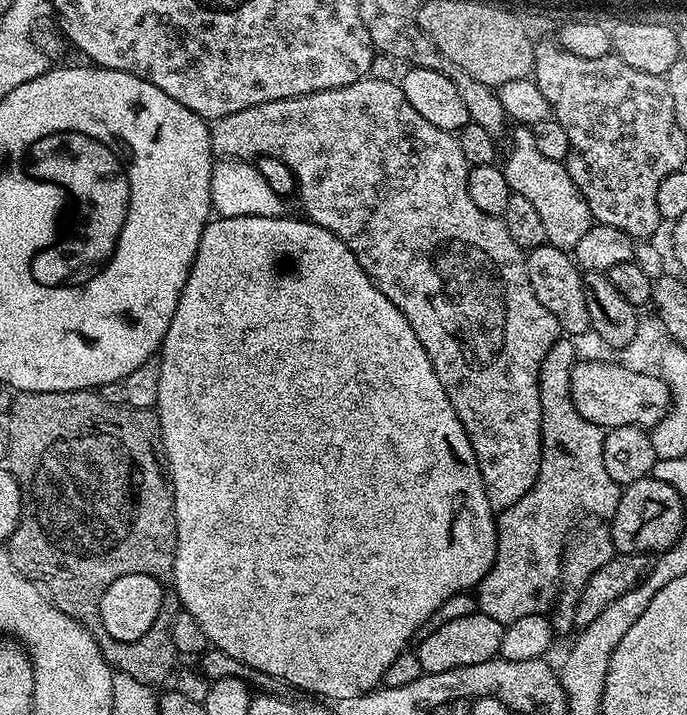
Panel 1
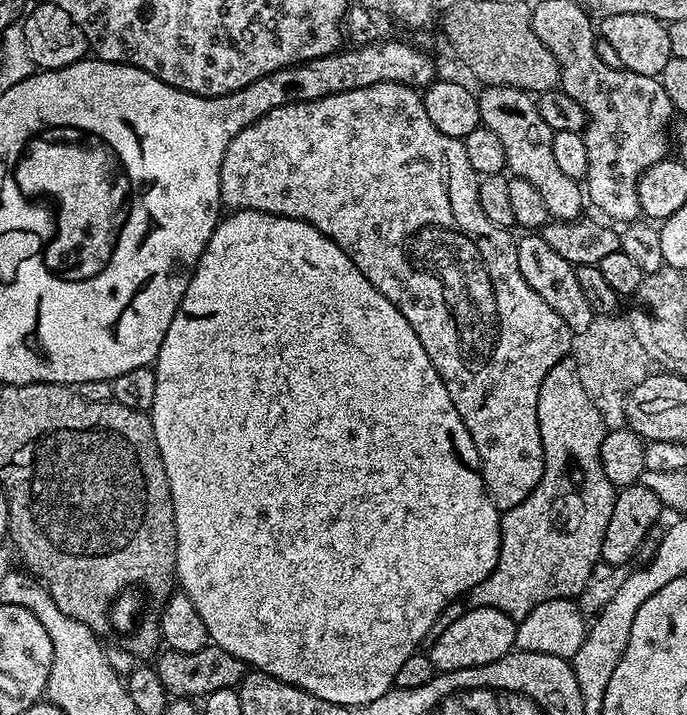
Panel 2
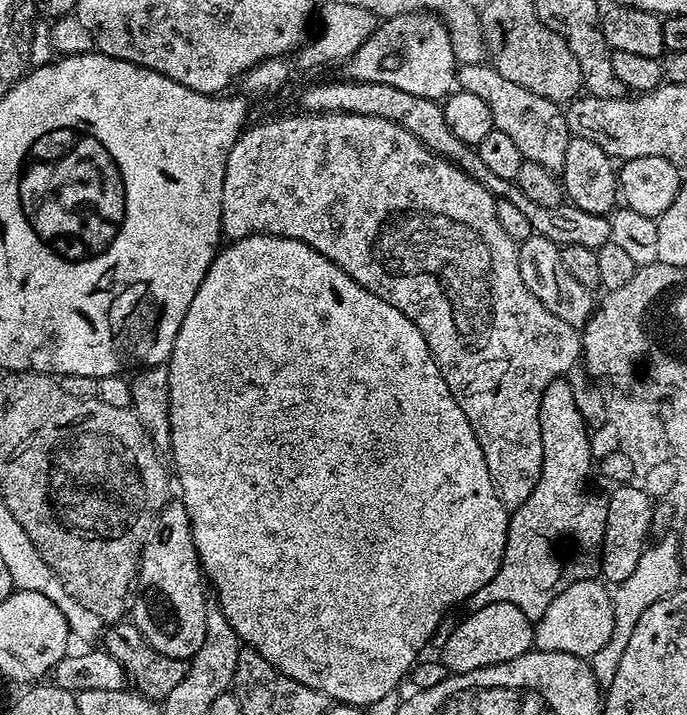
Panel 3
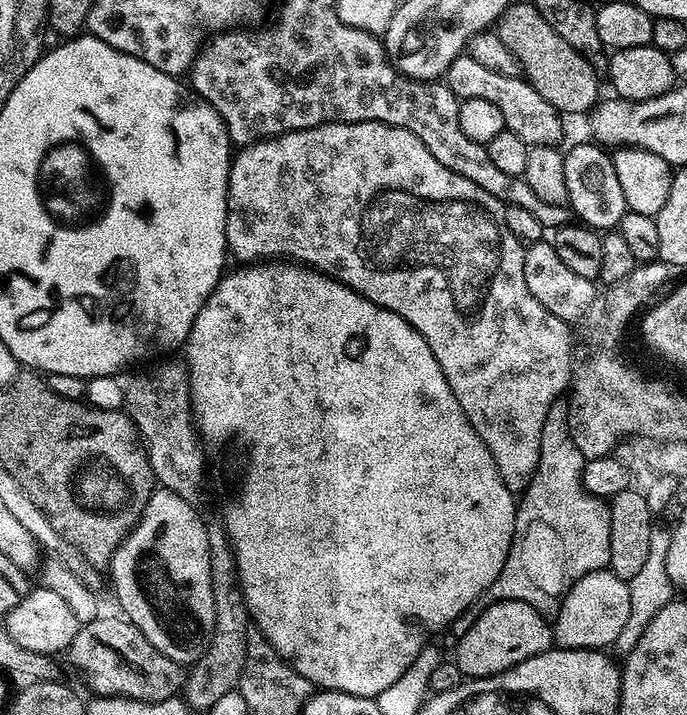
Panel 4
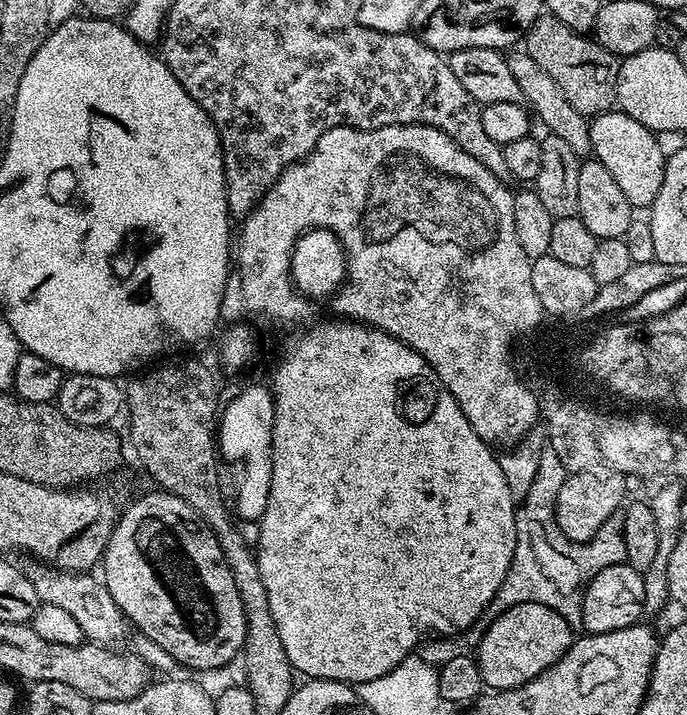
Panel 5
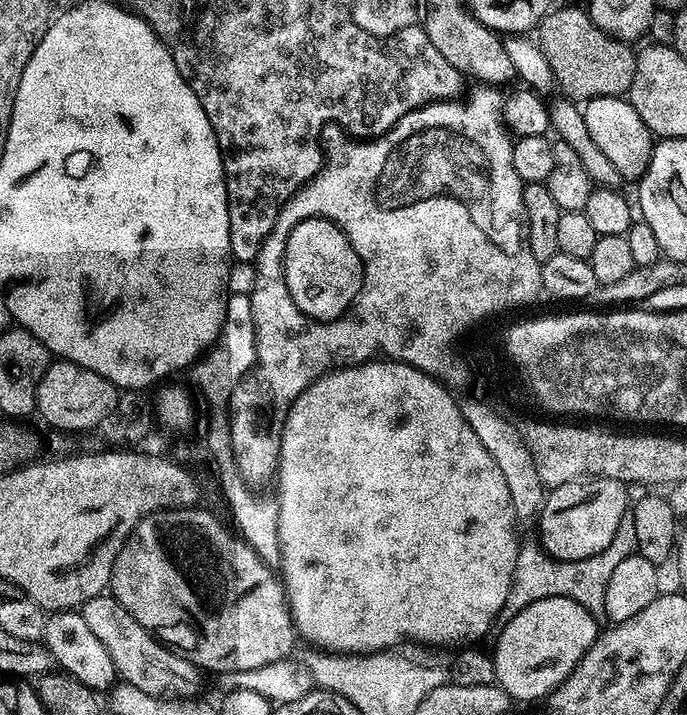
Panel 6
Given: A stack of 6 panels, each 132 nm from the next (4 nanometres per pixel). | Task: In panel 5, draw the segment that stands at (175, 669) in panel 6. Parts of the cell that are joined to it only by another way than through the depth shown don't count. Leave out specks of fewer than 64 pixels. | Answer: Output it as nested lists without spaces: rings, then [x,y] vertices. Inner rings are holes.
[[[40,566],[37,572],[31,573],[31,578],[34,582],[34,590],[38,590],[40,601],[62,606],[62,610],[67,610],[74,617],[74,622],[78,622],[78,626],[82,626],[85,641],[116,646],[119,645],[119,640],[130,632],[130,625],[124,616],[124,611],[120,609],[118,602],[114,602],[114,598],[110,598],[108,587],[97,577],[95,580],[92,574],[62,572]]]

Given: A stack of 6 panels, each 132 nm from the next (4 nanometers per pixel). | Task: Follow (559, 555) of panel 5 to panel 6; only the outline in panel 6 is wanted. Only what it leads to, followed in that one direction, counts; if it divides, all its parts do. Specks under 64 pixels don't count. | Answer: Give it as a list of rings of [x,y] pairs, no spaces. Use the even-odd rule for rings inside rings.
[[[629,510],[626,514],[622,514],[622,522],[618,522],[614,542],[610,542],[610,546],[606,546],[602,554],[594,554],[585,560],[555,560],[539,543],[521,543],[520,553],[514,566],[510,594],[506,594],[508,604],[502,602],[502,610],[498,610],[497,614],[500,620],[495,617],[490,630],[486,630],[482,641],[483,647],[488,650],[495,649],[496,639],[500,637],[500,632],[506,626],[506,622],[510,622],[514,614],[530,606],[530,602],[538,602],[542,598],[558,598],[559,596],[570,598],[586,606],[586,610],[590,613],[603,613],[606,602],[606,582],[610,582],[610,574],[614,574],[616,567],[625,558],[637,555],[637,542],[638,534],[634,531],[634,514]]]

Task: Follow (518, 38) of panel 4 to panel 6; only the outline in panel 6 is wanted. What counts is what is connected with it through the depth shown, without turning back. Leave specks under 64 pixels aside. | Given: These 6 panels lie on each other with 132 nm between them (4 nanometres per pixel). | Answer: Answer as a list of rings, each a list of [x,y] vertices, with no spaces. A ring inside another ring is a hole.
[[[553,7],[540,21],[539,32],[538,43],[546,62],[550,62],[555,87],[560,87],[569,101],[587,102],[594,98],[624,96],[631,90],[637,55],[633,45],[598,30],[583,7]]]

